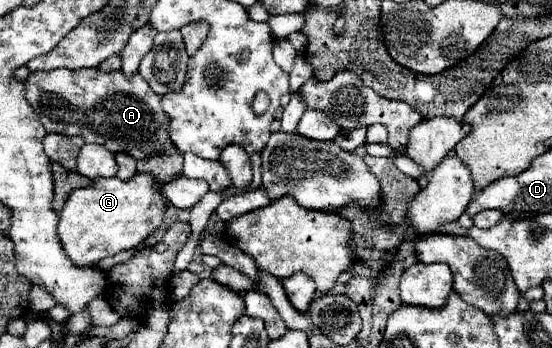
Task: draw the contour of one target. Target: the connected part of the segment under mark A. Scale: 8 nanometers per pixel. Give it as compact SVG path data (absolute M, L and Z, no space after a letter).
M53 69L53 71L37 71L31 73L25 81L25 97L29 105L37 111L39 119L47 133L61 133L61 135L79 135L85 143L99 143L105 145L111 153L127 153L133 159L147 159L153 155L173 155L177 147L169 143L169 117L161 111L161 95L153 93L149 83L135 73L127 79L121 71L103 73L99 69Z

